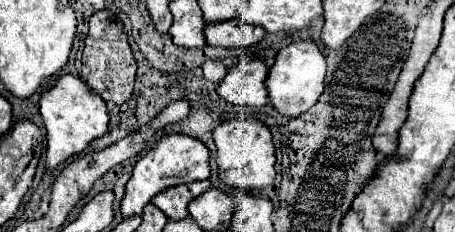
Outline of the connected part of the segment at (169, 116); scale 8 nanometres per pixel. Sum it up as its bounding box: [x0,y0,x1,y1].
[151,99,189,131]

